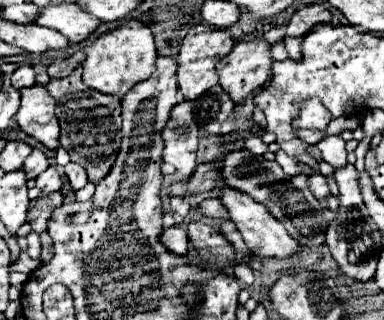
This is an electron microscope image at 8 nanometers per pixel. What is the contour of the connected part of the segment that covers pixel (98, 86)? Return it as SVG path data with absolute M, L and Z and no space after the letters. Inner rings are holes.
M134 21L134 25L122 25L118 29L102 33L84 51L86 51L86 59L82 63L84 83L96 91L110 93L116 97L124 97L124 93L132 85L148 79L156 69L154 61L158 57L152 31L148 29L148 25L138 21Z

